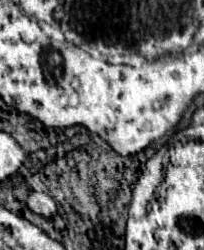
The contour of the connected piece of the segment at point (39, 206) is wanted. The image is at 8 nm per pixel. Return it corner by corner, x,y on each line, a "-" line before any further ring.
29,193
29,197
27,197
27,205
29,205
29,209
31,211
35,211
35,213
39,213
39,215
55,215
57,213
57,205
55,205
55,201
49,197
49,195
45,195
45,193

